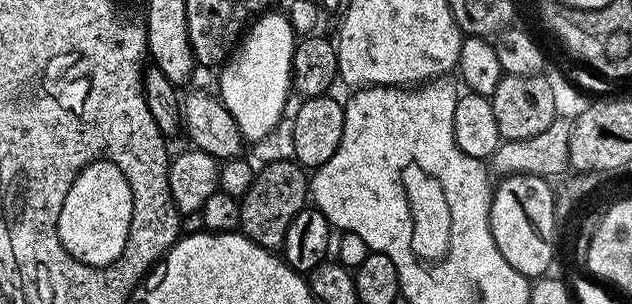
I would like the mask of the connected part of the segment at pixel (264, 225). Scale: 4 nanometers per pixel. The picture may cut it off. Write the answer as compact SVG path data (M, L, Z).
M296 161L269 162L258 169L253 176L251 188L242 198L240 233L259 244L264 250L280 251L285 245L287 228L291 228L291 220L301 210L306 209L307 195L311 190L311 182L306 171Z

